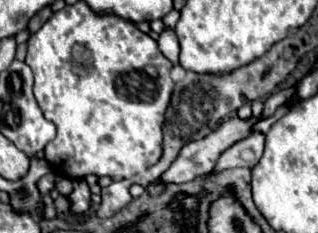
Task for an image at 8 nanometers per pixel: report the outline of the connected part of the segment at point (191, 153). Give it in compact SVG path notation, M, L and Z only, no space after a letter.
M231 118L225 120L217 130L213 130L209 136L195 140L191 144L185 144L179 152L179 156L175 158L175 162L161 174L159 182L161 184L183 184L183 182L191 182L203 174L209 174L213 170L215 160L219 158L219 154L229 148L233 142L243 140L245 136L249 136L249 128L255 122L255 118L251 120L239 120L239 118Z

